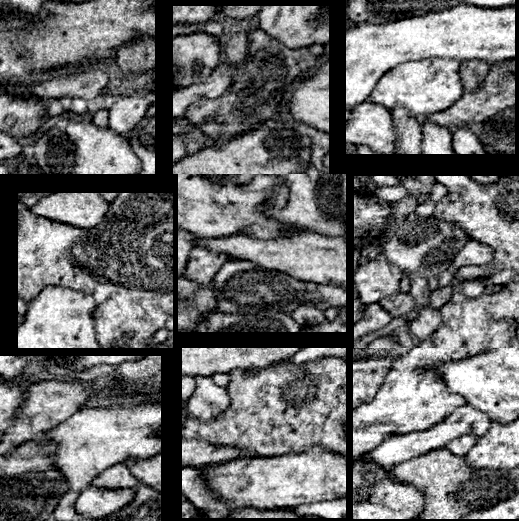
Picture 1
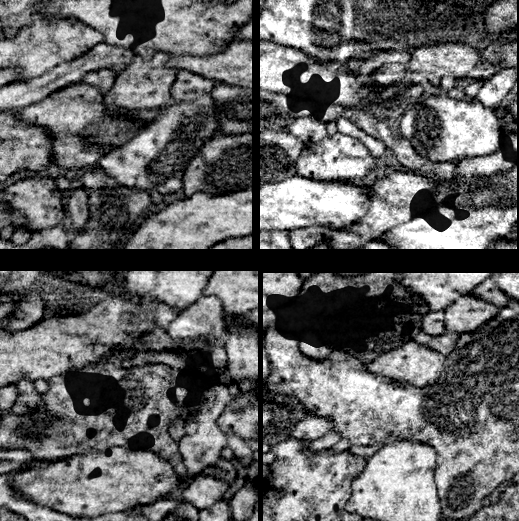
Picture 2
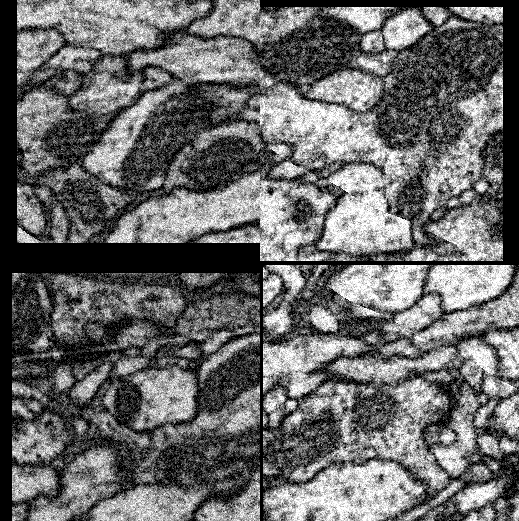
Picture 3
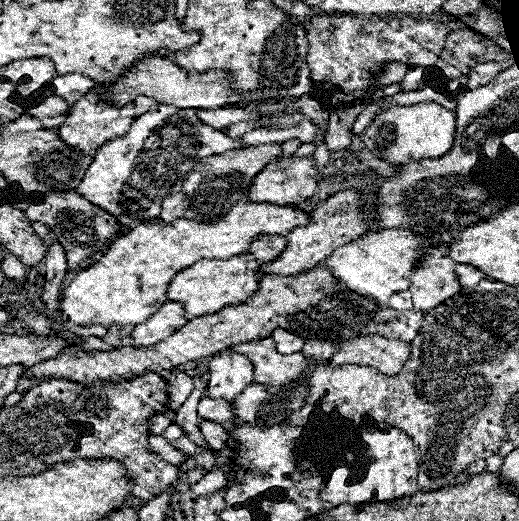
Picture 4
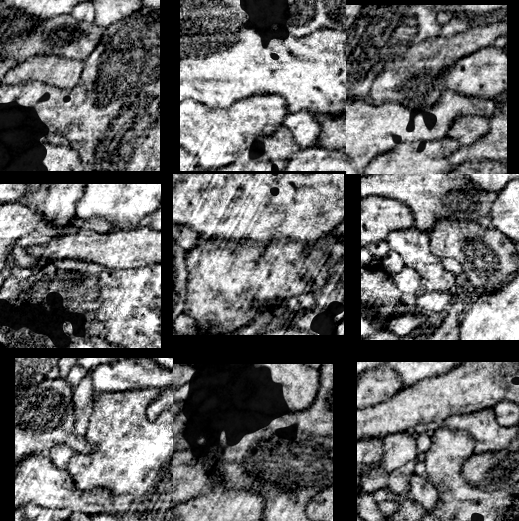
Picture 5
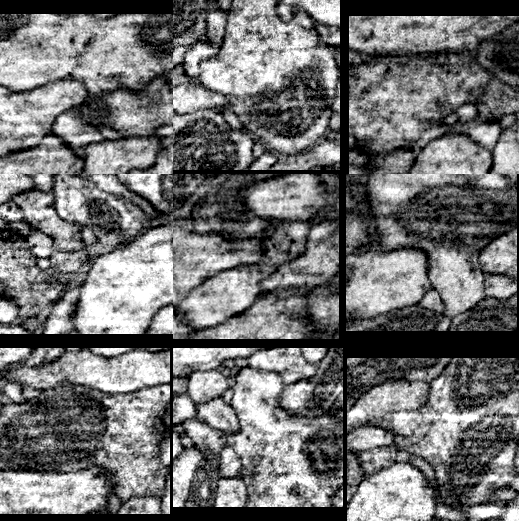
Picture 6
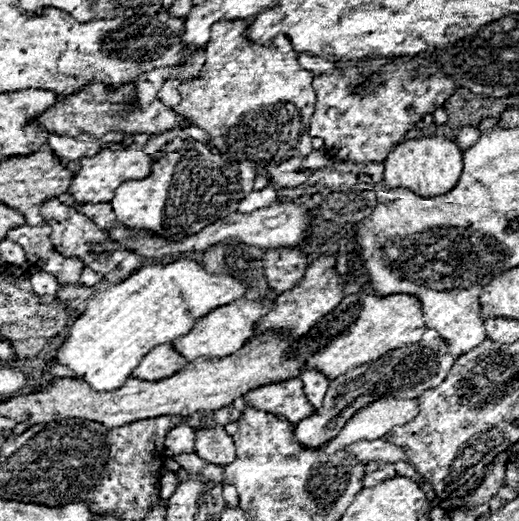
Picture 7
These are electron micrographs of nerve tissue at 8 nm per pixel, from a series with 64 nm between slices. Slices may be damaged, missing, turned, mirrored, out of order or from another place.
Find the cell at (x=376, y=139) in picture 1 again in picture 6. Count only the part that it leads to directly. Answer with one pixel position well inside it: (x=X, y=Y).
(x=172, y=325)

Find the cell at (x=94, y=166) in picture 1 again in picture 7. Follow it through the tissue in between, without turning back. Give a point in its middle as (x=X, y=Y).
(x=429, y=167)

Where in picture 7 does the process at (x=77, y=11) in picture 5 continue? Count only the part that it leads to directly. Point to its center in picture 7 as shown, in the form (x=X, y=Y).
(x=431, y=339)

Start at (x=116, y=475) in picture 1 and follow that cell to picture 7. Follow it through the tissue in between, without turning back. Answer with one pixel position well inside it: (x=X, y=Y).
(x=506, y=330)

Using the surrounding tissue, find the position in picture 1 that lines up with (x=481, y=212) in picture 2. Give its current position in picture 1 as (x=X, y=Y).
(x=118, y=418)

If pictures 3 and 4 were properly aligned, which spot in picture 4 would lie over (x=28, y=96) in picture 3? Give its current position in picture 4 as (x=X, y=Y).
(x=24, y=126)

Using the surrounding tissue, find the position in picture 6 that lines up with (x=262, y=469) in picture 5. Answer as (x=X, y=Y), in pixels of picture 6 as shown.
(x=434, y=222)

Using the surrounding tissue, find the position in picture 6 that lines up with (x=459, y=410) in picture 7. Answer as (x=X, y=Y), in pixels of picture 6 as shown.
(x=462, y=395)

